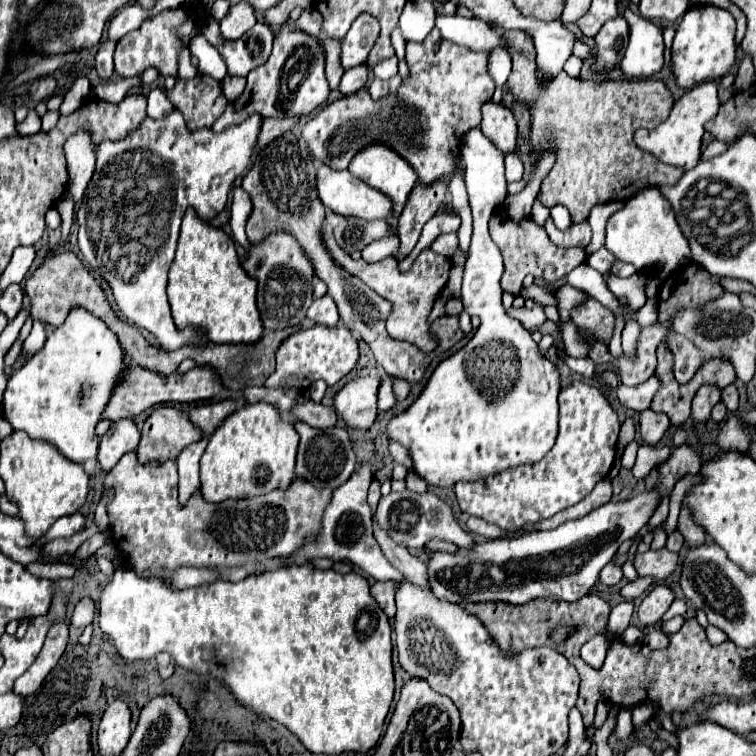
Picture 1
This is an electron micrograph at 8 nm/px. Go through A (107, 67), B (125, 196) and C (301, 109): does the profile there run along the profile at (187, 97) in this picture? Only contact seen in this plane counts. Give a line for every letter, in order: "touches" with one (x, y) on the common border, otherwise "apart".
A: apart
B: touches (186, 124)
C: touches (220, 115)

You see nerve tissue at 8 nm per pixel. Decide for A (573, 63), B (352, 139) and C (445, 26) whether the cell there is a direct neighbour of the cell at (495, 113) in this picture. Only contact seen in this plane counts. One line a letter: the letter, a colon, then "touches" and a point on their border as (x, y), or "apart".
A: apart
B: touches (481, 111)
C: apart

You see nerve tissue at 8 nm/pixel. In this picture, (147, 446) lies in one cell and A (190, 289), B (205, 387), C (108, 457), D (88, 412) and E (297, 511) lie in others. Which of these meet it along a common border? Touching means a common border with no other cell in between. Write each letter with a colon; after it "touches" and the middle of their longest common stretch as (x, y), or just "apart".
A: apart
B: touches (166, 403)
C: touches (139, 440)
D: apart
E: touches (152, 461)

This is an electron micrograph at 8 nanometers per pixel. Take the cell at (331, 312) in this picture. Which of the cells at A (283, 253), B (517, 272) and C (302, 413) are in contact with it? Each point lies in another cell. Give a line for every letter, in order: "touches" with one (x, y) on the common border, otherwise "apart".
A: touches (307, 310)
B: apart
C: apart

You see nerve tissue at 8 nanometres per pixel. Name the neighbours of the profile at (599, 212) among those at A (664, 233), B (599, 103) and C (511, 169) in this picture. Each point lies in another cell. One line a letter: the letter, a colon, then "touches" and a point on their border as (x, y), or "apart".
A: touches (608, 219)
B: touches (602, 204)
C: apart

